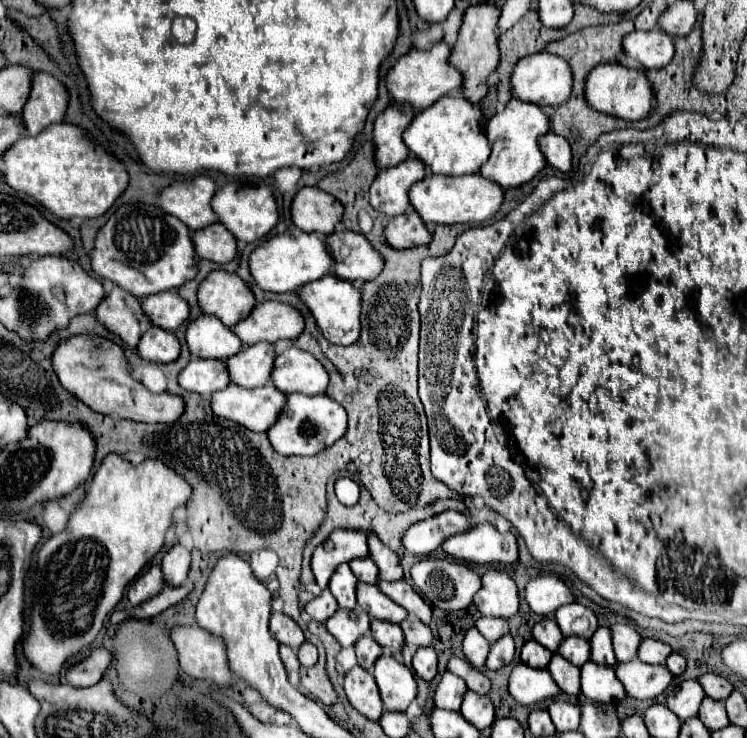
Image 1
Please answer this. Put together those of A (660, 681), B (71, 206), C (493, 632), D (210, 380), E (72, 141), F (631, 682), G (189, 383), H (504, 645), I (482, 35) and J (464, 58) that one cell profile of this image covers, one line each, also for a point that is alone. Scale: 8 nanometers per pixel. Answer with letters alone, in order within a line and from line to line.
A F
B E
C
D G
H
I J

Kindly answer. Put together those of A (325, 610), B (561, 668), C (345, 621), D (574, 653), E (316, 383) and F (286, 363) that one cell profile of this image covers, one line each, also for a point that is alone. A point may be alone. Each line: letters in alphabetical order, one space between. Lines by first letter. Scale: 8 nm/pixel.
A
B
C
D
E F

